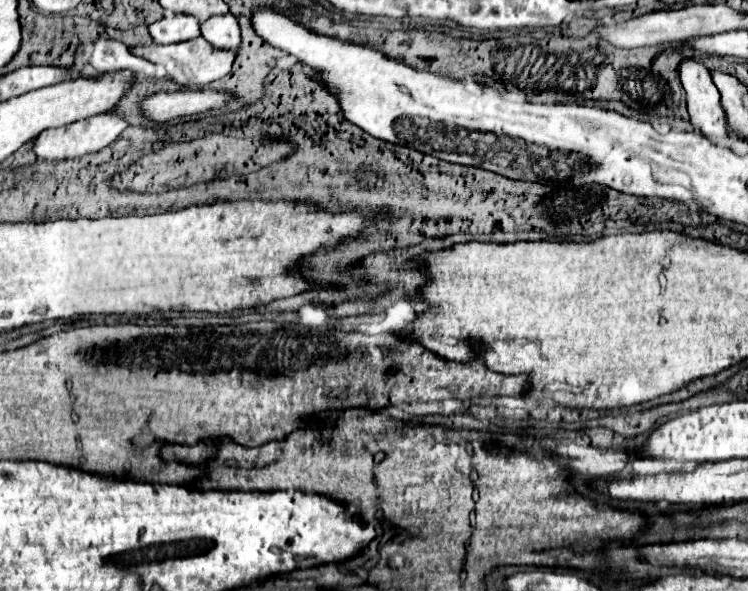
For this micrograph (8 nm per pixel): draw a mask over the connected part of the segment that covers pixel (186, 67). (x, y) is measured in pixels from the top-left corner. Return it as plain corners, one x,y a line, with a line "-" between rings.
195,38
195,40
187,40
187,42
179,42
179,44
151,44
151,46
139,46
139,48
131,48
131,52
135,56
141,56
153,64
161,64
167,70
167,76
177,82
183,88
193,88
193,86
207,86
223,76
227,76
231,72
231,64
235,60
231,50
217,50
213,46
209,46
209,42
205,42
205,38

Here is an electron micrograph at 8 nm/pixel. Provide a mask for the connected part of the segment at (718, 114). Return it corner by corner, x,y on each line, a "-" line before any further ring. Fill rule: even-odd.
685,60
681,64
679,76
687,92
687,110
691,116
691,124
697,126
699,132
713,142
727,140
727,116
721,106
719,90
709,78
709,70
703,64

